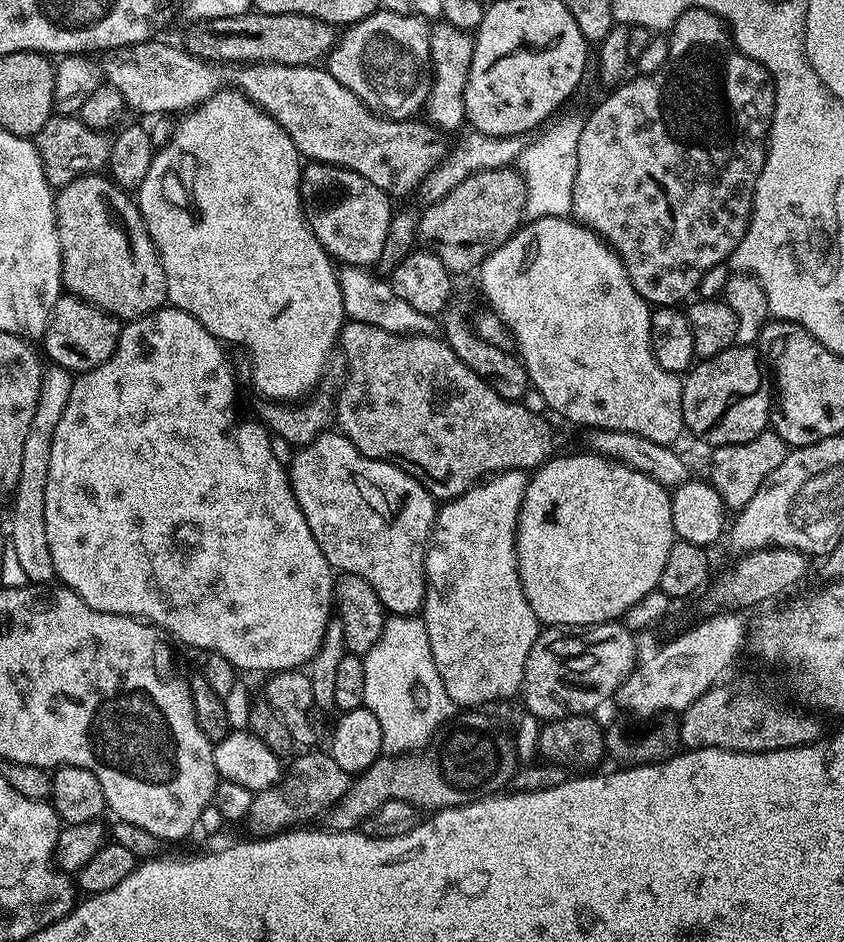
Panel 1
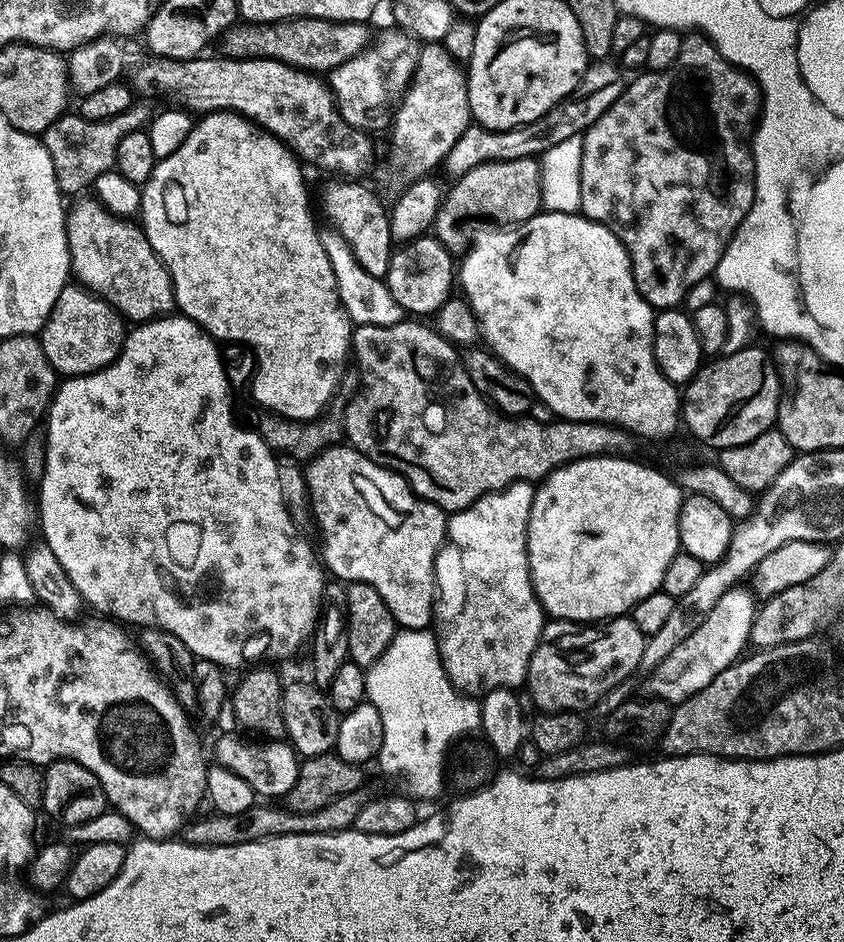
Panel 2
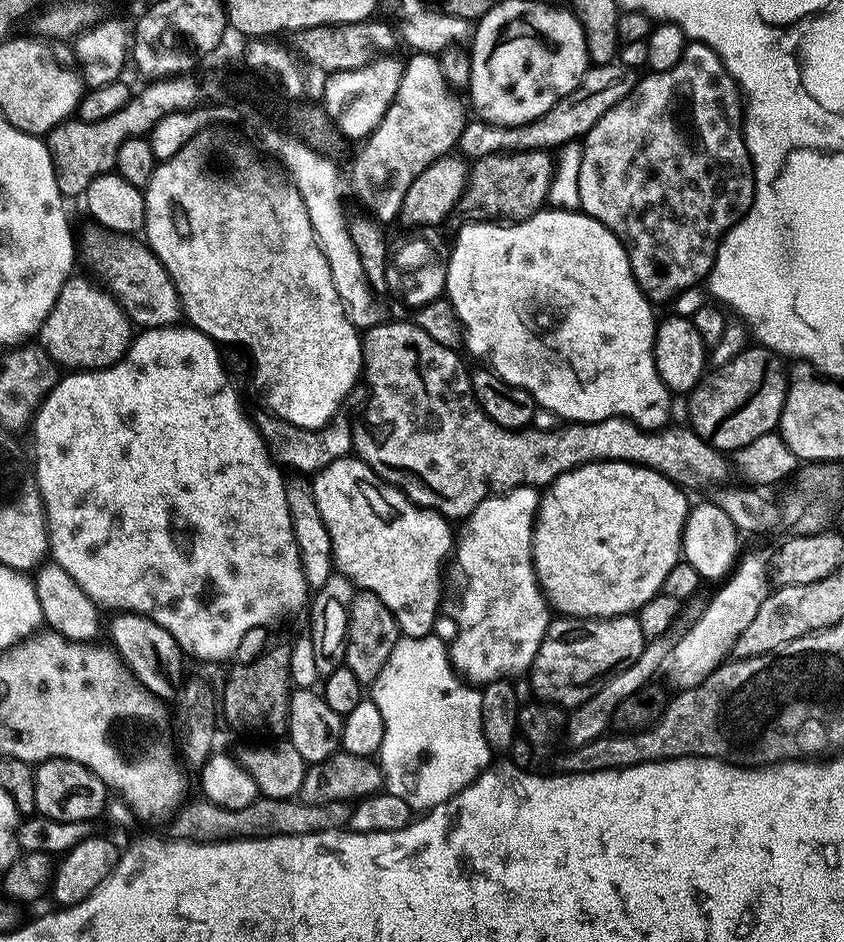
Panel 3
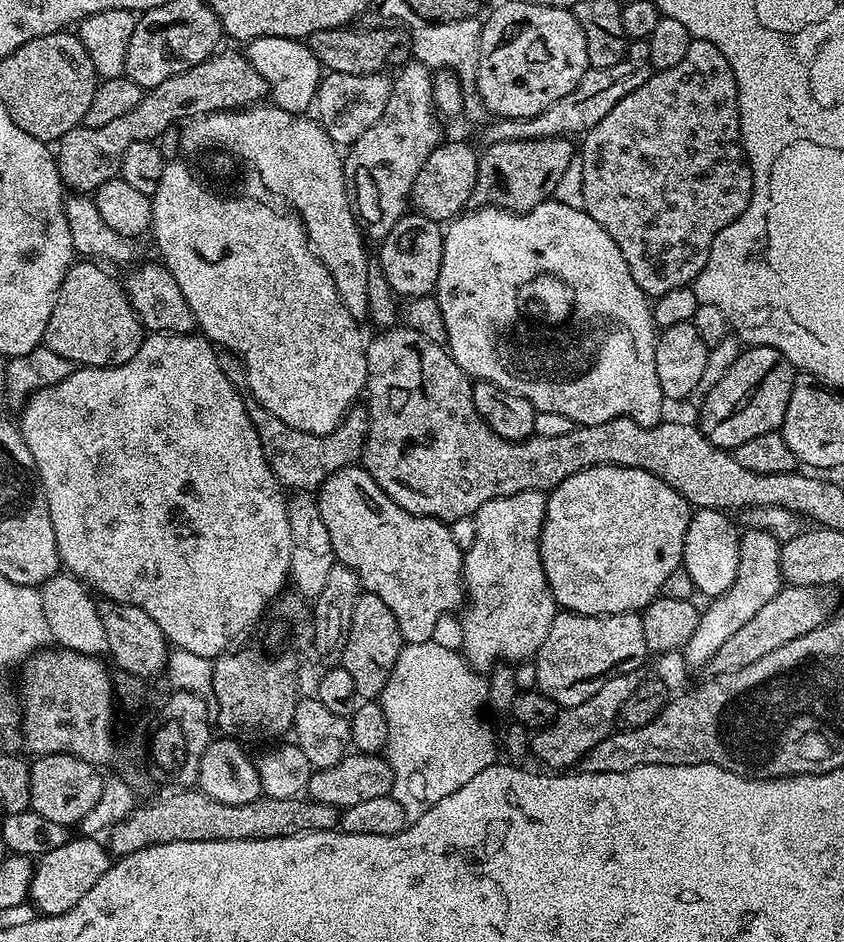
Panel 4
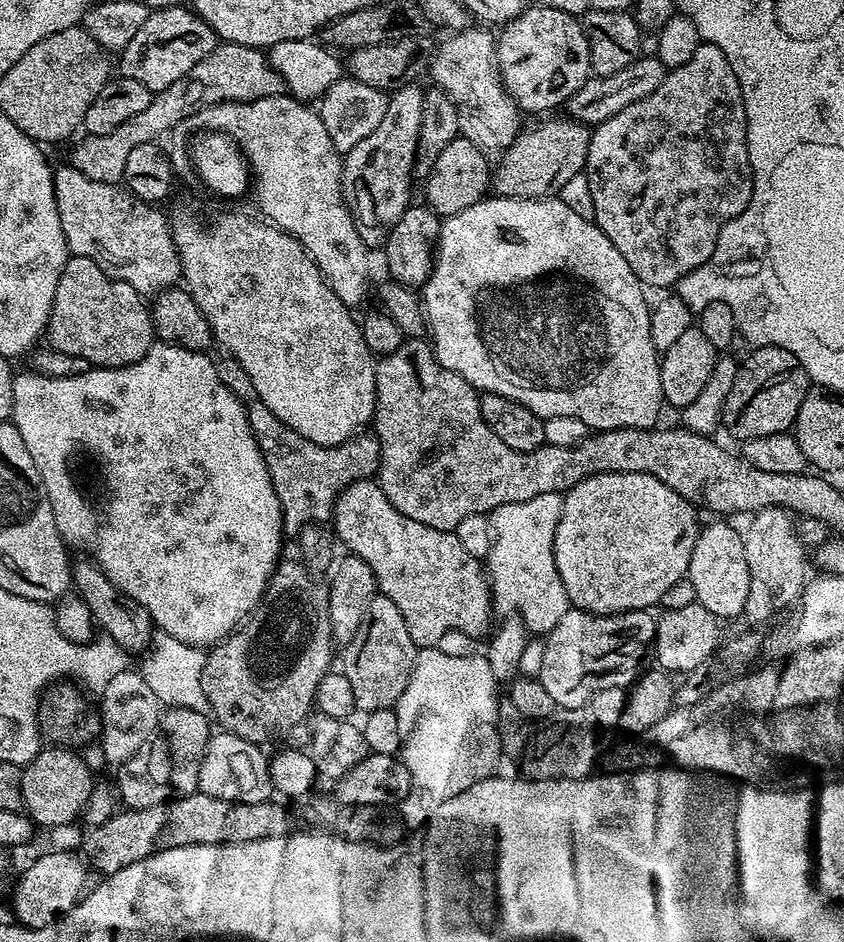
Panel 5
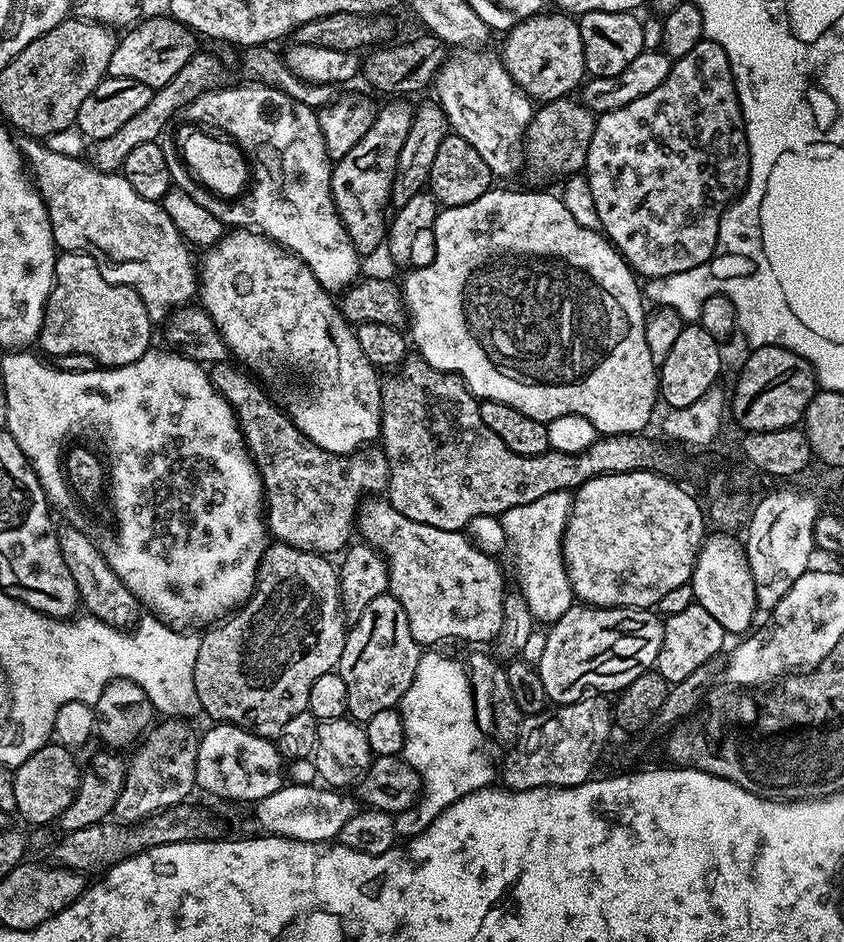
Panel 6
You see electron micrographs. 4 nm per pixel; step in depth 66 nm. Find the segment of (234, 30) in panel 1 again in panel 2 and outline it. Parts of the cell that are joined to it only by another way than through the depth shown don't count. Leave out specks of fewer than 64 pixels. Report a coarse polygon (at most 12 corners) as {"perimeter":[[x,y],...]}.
{"perimeter":[[256,22],[224,54],[328,74],[368,46],[367,23]]}

